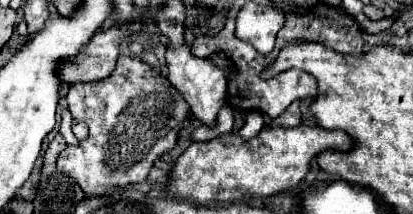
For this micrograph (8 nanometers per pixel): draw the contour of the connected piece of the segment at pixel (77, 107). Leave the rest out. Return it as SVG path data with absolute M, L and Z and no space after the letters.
M119 56L115 72L105 80L71 84L67 102L71 114L89 126L89 138L79 146L65 148L57 158L57 170L71 176L83 188L85 196L105 196L109 190L143 182L157 156L175 148L179 132L187 128L193 118L189 104L171 84L167 84L167 78L147 62L133 56Z

